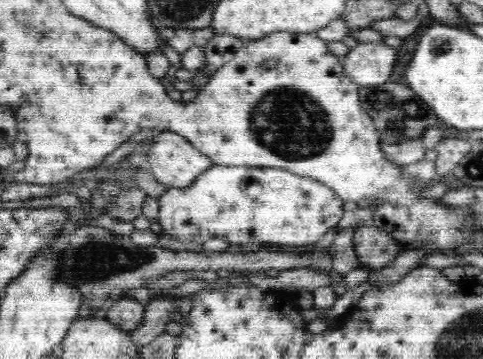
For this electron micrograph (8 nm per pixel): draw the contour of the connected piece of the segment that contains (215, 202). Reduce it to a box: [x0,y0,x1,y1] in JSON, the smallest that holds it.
[158,164,345,246]

